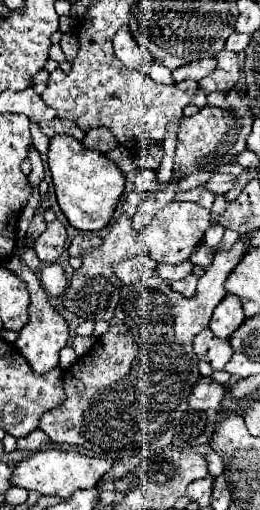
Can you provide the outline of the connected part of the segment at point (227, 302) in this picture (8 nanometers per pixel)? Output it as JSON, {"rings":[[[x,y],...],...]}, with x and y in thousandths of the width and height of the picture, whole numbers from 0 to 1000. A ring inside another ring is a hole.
{"rings":[[[869,580],[823,608],[815,627],[808,627],[808,647],[823,651],[823,659],[846,663],[885,663],[892,651],[931,635],[938,627],[938,612],[931,612],[931,596],[915,588],[915,580]]]}

